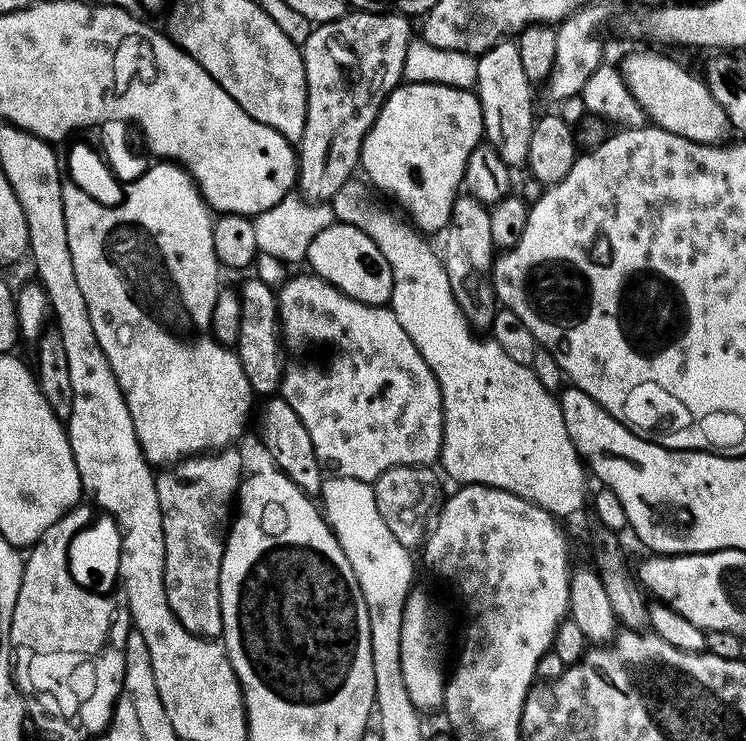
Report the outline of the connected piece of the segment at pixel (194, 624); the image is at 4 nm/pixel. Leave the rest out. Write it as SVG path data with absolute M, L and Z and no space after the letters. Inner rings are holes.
M229 446L223 450L213 450L207 454L189 456L183 460L175 461L171 466L163 469L164 473L156 476L156 489L158 490L158 506L162 510L162 534L164 535L164 585L166 586L166 602L170 602L170 610L196 636L216 638L224 631L222 626L222 602L220 601L220 571L222 570L222 558L224 557L224 542L228 539L230 531L230 517L234 512L234 501L237 499L242 483L240 471L244 468L244 460L235 452L235 447Z

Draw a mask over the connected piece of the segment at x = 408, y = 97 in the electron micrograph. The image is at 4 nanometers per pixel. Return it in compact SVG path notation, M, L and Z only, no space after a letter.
M401 83L388 95L376 121L366 134L360 151L359 167L372 179L376 188L393 196L408 211L407 219L421 233L439 233L447 228L452 207L464 183L464 171L470 154L482 143L484 119L475 91L452 88L446 84Z

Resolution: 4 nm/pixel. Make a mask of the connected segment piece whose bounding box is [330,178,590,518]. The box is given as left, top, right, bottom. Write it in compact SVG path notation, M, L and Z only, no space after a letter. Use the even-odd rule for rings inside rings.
M347 180L342 190L334 194L330 201L332 214L339 223L353 224L367 234L374 246L382 250L386 262L390 262L390 274L394 274L390 301L392 313L398 322L402 322L402 330L410 334L410 342L414 342L418 354L426 358L426 366L430 366L442 394L444 437L439 467L444 467L445 474L457 480L457 485L485 484L491 488L501 488L510 494L518 494L518 498L529 500L557 518L574 515L583 506L584 499L589 499L589 477L570 434L566 434L559 399L548 392L542 382L538 382L529 365L514 362L496 340L479 340L476 337L479 335L462 314L454 298L454 290L450 290L450 278L446 278L443 259L437 253L436 256L432 253L431 246L424 241L427 239L411 225L402 224L378 205L371 204L364 197L364 188L358 180Z

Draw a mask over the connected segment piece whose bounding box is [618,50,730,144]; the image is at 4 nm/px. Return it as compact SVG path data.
M637 50L628 53L619 62L618 69L643 115L648 115L655 127L699 144L719 144L729 139L726 110L714 102L714 94L710 94L707 83L699 75L691 76L686 69L664 56Z

